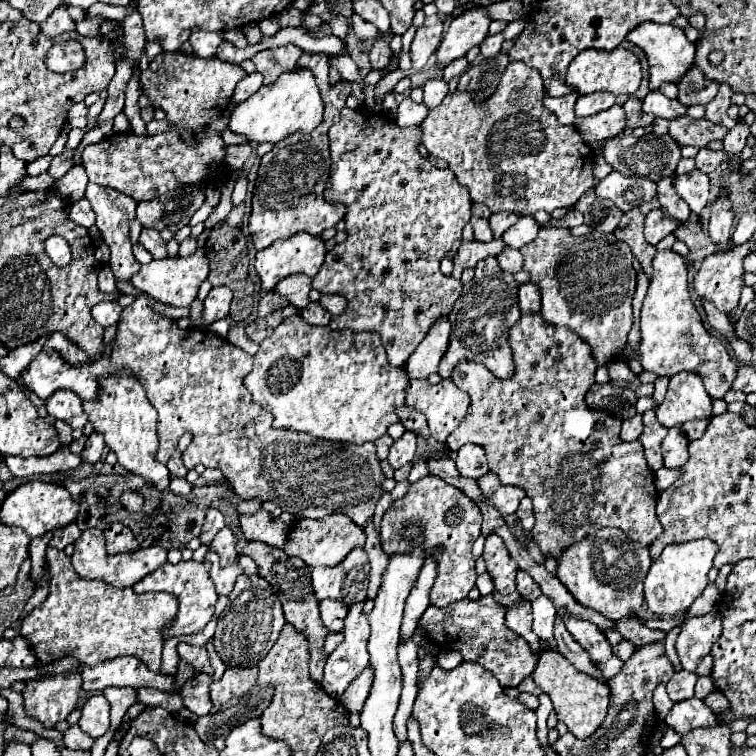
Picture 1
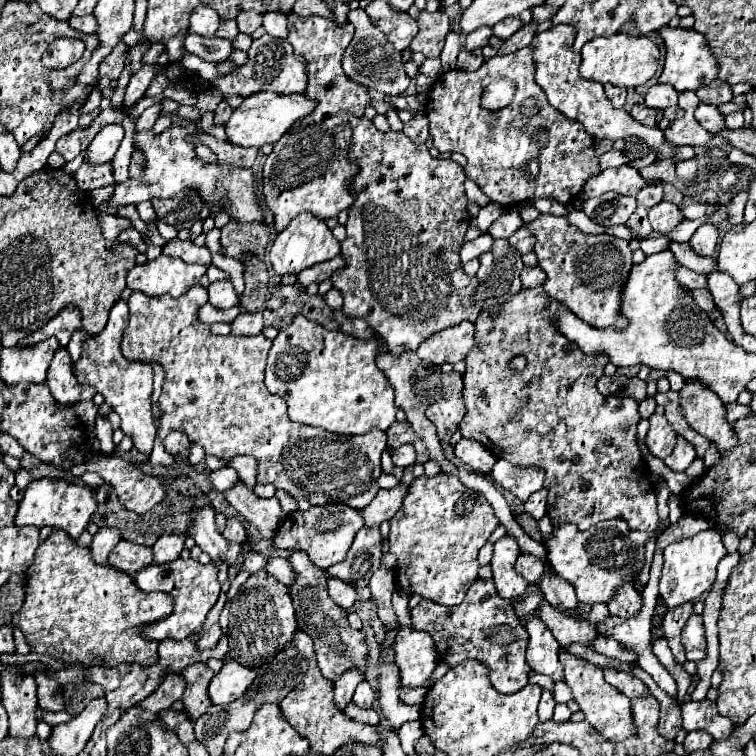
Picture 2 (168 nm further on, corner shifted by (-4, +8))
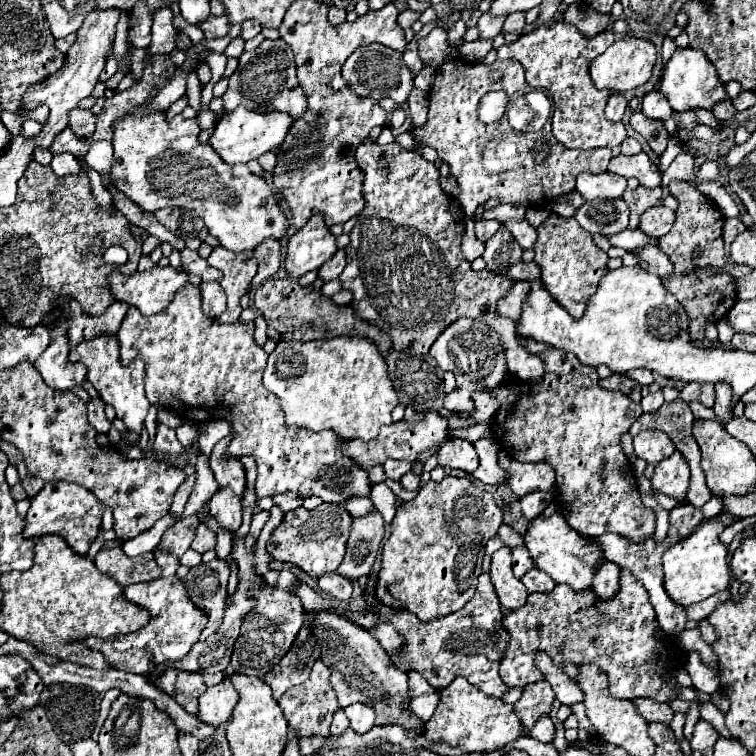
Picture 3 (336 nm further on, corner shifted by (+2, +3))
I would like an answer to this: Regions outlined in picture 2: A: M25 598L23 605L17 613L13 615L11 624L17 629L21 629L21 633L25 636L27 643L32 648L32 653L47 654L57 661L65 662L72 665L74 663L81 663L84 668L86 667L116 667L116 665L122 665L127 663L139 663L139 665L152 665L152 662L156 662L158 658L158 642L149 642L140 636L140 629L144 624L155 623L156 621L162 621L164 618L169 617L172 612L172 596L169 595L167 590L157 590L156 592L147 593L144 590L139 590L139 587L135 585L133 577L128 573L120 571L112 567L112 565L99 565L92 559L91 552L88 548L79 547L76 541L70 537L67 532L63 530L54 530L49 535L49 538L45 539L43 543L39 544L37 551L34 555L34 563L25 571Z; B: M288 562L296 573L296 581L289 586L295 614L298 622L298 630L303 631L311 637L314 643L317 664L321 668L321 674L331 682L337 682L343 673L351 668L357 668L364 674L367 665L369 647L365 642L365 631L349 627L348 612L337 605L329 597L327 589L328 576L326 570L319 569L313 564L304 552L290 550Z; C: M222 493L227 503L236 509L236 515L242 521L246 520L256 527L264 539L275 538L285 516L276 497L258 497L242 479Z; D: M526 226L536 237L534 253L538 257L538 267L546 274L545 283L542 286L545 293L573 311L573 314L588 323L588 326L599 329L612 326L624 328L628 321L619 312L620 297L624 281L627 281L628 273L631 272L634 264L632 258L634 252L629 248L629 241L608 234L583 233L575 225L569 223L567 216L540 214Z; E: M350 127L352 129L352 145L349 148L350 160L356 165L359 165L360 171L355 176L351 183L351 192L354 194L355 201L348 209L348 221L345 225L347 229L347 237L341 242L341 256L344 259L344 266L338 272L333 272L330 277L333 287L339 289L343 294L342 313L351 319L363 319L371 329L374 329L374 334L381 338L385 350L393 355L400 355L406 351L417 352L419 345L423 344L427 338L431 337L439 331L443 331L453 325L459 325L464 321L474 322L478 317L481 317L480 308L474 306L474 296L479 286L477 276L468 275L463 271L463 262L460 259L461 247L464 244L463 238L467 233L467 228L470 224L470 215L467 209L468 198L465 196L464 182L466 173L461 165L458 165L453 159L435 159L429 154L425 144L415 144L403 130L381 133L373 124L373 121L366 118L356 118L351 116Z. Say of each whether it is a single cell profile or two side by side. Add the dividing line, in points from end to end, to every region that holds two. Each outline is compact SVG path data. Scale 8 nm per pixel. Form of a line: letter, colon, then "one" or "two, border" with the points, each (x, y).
A: one
B: one
C: one
D: one
E: one

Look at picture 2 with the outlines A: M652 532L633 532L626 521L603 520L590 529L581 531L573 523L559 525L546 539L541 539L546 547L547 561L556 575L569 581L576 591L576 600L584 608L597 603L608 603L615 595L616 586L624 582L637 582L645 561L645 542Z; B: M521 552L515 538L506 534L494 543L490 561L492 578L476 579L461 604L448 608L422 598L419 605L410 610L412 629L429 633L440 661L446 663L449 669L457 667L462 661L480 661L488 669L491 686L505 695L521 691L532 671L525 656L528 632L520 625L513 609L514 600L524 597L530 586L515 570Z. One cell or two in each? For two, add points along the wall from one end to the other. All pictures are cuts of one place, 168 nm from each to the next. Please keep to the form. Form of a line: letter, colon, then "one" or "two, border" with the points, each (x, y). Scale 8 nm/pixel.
A: one
B: two, border (492, 577), (494, 587), (498, 593), (504, 598), (513, 600)

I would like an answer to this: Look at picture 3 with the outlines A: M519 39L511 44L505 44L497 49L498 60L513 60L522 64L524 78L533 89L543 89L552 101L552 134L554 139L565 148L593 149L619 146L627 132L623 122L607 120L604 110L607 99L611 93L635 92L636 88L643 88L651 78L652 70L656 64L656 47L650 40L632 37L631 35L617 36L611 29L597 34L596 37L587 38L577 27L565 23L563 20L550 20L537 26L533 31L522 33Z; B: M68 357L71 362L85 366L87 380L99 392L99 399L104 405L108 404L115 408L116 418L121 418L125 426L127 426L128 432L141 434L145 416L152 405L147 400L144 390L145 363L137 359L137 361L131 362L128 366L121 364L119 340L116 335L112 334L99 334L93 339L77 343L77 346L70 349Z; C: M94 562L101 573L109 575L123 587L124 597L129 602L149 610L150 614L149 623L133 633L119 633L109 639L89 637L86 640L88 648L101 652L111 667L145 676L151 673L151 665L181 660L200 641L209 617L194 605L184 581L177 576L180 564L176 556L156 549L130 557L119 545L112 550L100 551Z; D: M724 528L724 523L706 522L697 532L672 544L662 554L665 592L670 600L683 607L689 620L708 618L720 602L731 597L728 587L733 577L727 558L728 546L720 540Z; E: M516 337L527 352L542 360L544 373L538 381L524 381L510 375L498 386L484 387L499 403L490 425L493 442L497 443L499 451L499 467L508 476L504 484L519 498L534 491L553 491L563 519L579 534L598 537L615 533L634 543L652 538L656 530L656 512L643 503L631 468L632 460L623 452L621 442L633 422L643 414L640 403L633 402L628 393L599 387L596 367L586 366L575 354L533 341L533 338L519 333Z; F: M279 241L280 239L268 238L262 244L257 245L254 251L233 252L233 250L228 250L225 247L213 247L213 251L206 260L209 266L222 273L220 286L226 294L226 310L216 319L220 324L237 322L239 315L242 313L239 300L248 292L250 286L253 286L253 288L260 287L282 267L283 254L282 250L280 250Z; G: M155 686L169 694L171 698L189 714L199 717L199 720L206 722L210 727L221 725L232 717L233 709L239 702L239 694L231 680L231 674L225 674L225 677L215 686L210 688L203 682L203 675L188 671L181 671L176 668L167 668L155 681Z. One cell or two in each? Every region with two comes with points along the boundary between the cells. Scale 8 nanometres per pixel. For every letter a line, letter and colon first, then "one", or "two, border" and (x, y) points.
A: two, border (618, 37), (589, 63), (587, 69), (590, 80), (597, 87), (606, 88), (612, 92)
B: one
C: two, border (154, 552), (154, 559), (160, 567), (160, 575), (149, 581), (130, 584), (124, 589)
D: two, border (727, 589), (725, 588), (683, 608)
E: two, border (499, 453), (508, 454), (519, 461), (548, 463), (553, 470), (553, 490)
F: two, border (252, 251), (257, 268), (250, 285)
G: two, border (208, 687), (198, 696), (198, 716)

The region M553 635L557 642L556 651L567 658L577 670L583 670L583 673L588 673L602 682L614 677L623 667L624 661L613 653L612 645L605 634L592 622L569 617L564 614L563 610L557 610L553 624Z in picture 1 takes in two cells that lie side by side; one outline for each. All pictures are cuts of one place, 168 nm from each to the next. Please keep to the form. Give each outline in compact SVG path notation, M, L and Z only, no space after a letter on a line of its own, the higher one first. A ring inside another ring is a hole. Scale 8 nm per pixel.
M557 610L557 614L565 622L567 631L571 633L573 640L585 649L592 665L600 672L600 676L608 680L619 673L624 661L613 653L609 640L596 625L584 619L569 617L564 614L563 610Z
M556 614L556 619L553 624L553 635L557 642L557 650L563 657L567 658L577 670L583 670L583 673L594 676L602 682L606 682L600 672L592 665L591 659L585 649L579 643L573 640L569 631L567 631L565 622L559 614Z

